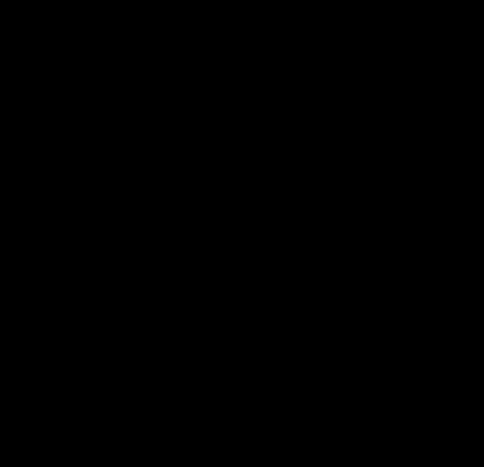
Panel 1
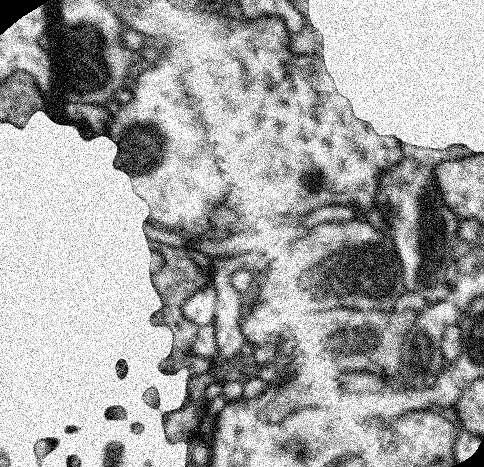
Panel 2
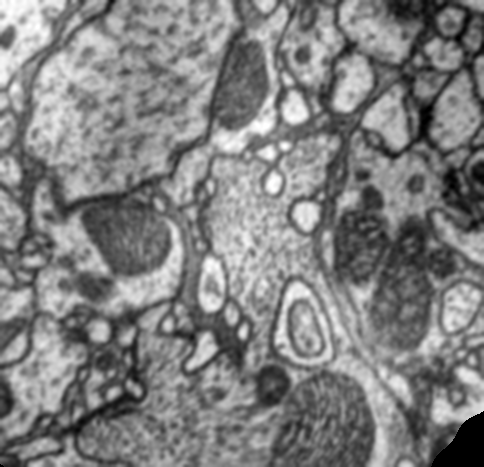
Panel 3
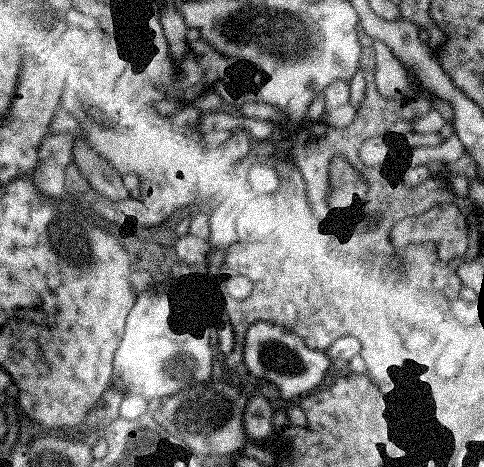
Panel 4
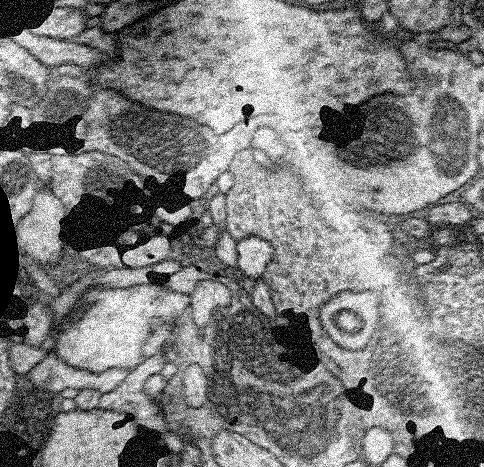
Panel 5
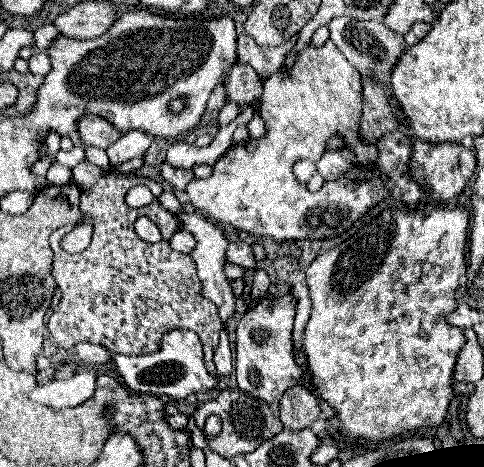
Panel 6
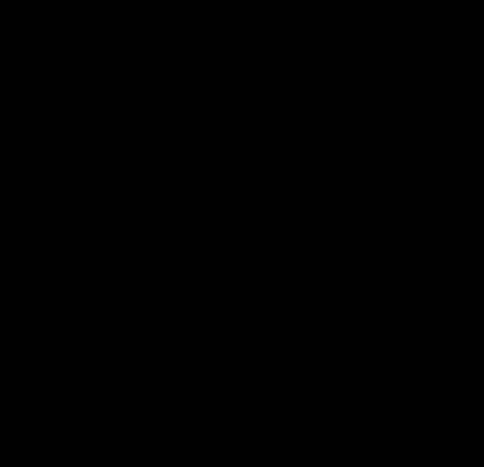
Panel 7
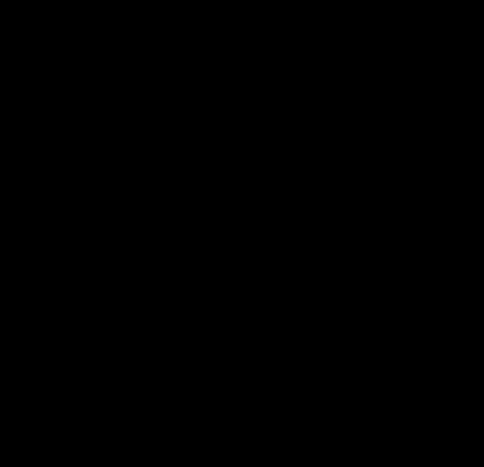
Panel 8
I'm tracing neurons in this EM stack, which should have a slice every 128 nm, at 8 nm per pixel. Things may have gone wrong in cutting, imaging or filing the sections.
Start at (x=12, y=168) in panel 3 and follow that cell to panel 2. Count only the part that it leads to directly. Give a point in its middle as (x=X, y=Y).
(x=310, y=38)

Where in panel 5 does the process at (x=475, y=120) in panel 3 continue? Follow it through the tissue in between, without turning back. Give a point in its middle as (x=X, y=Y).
(x=101, y=332)

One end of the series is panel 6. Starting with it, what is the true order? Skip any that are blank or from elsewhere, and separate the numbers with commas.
6, 4, 2, 5, 3

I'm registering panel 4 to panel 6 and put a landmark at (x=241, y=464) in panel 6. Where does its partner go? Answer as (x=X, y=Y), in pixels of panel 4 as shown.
(x=207, y=457)

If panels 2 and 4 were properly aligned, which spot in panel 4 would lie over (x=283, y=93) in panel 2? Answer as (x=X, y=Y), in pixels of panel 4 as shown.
(x=38, y=311)

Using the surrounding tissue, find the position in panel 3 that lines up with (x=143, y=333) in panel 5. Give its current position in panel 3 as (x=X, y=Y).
(x=422, y=147)

